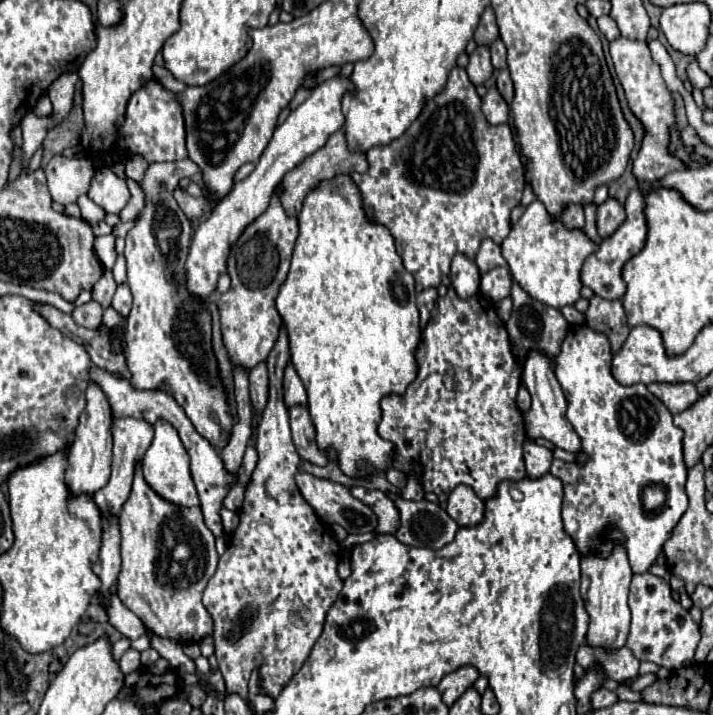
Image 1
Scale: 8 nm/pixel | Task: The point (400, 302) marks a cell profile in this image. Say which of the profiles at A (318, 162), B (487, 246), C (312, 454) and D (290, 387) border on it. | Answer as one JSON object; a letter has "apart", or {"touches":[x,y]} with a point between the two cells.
{"A":{"touches":[316,185]},"B":"apart","C":{"touches":[315,431]},"D":{"touches":[300,380]}}

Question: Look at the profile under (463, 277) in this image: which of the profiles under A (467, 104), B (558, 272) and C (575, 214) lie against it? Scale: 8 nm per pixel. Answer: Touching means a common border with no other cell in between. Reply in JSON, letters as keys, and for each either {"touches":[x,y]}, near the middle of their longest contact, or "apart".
{"A":{"touches":[455,255]},"B":"apart","C":"apart"}

